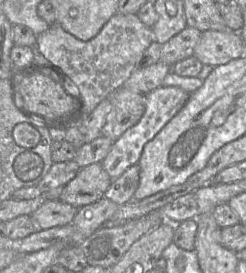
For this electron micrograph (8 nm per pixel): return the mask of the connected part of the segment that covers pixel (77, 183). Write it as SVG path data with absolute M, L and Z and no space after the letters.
M101 163L87 165L63 188L58 200L77 209L92 204L104 197L112 179Z

